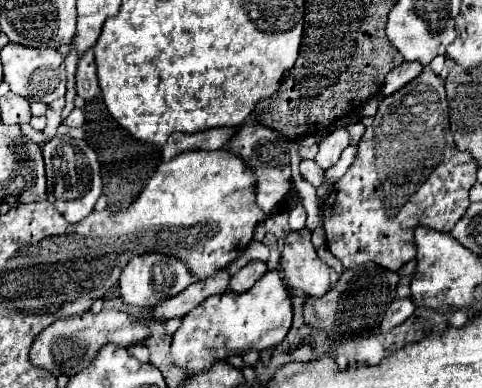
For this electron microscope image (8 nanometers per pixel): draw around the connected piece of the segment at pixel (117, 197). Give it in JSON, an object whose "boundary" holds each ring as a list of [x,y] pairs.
{"boundary":[[[100,97],[86,103],[84,115],[86,115],[86,125],[84,125],[86,141],[100,155],[104,195],[108,197],[108,207],[112,211],[126,209],[136,201],[136,197],[140,195],[140,189],[148,183],[148,179],[154,175],[154,171],[162,163],[162,147],[142,143],[134,139],[128,131],[124,131],[108,113]]]}

